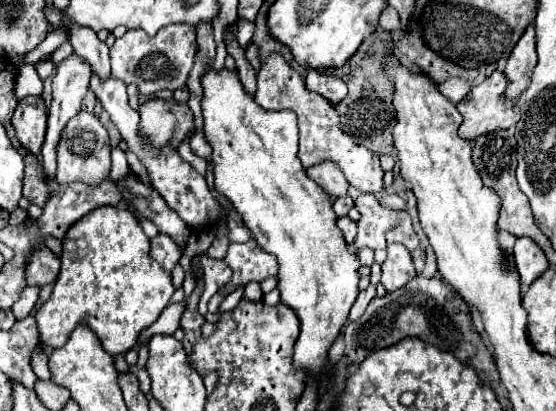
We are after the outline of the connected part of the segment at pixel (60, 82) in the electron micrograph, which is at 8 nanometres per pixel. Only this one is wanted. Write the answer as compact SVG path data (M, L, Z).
M76 54L70 56L68 60L62 60L56 68L56 76L52 82L54 100L48 108L48 128L46 128L46 138L44 138L44 146L42 146L42 166L44 166L44 176L46 176L48 186L52 186L56 182L56 146L60 142L60 134L62 134L66 122L80 112L80 102L88 90L90 76L92 76L92 70L88 68L88 62L84 62Z

